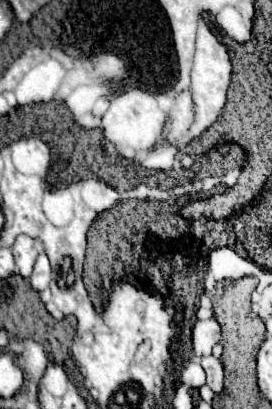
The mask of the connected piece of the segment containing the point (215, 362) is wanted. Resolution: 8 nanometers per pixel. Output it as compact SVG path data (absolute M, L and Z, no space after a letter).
M209 355L209 357L203 357L201 365L207 373L207 385L215 393L221 393L223 391L223 363L221 363L221 359L217 359L215 355Z

